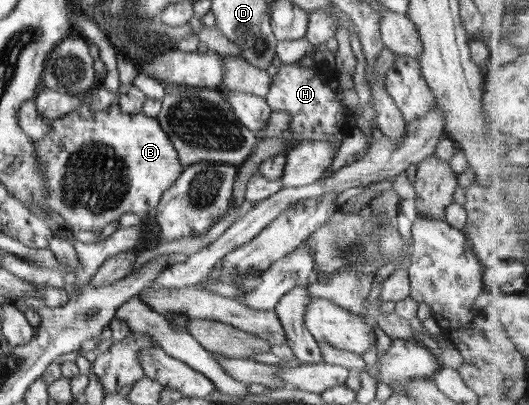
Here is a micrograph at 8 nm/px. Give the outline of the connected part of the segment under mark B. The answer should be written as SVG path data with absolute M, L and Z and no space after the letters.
M82 100L81 104L59 118L51 120L51 130L43 137L34 140L35 155L45 175L45 203L59 213L66 225L82 231L100 231L124 213L140 216L152 213L166 191L184 171L178 160L177 150L162 131L156 118L139 112L122 112L120 104L110 104L106 109L93 110L91 103Z

